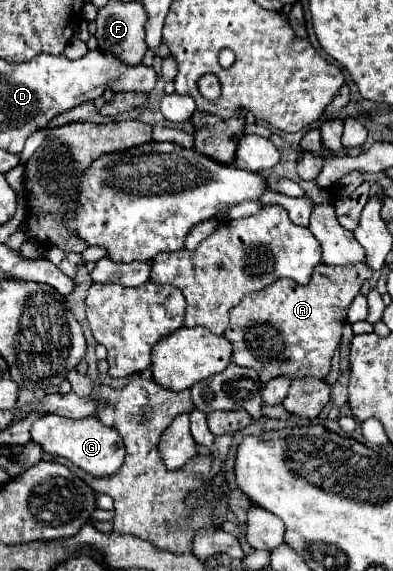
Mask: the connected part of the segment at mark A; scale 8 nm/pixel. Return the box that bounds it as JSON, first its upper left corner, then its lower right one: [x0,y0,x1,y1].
[226,263,372,383]

